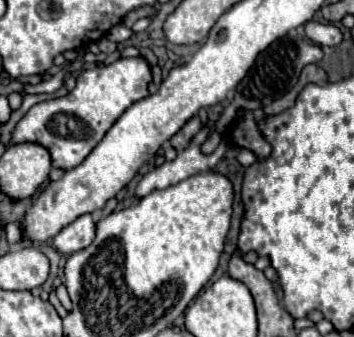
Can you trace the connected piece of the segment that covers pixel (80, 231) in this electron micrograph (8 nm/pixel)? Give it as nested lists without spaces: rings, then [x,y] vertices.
[[[82,215],[74,223],[66,225],[50,243],[58,253],[72,255],[88,247],[94,239],[94,233],[96,233],[96,225],[92,221],[92,215]]]

